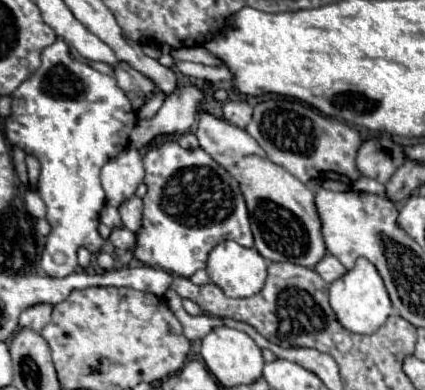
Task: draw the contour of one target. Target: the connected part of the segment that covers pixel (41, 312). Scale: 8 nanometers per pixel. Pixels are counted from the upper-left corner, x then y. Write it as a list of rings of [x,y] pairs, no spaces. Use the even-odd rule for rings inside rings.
[[[35,304],[35,306],[29,306],[29,308],[25,308],[21,312],[19,324],[23,328],[31,328],[31,330],[41,332],[43,326],[51,320],[51,310],[53,310],[51,304]]]

